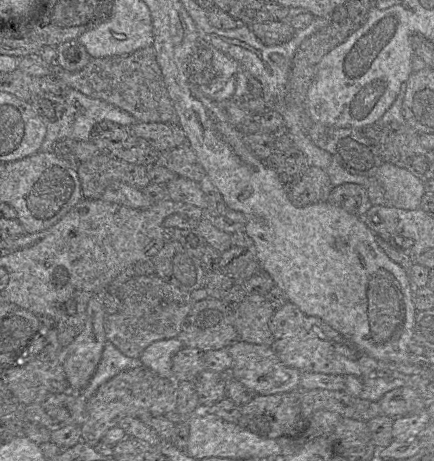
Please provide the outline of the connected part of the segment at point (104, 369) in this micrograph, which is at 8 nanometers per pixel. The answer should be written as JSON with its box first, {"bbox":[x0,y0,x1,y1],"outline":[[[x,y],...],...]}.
{"bbox":[78,341,141,401],"outline":[[[106,341],[101,360],[88,385],[78,395],[87,401],[105,382],[122,371],[140,367],[141,361],[123,355],[111,342]]]}

